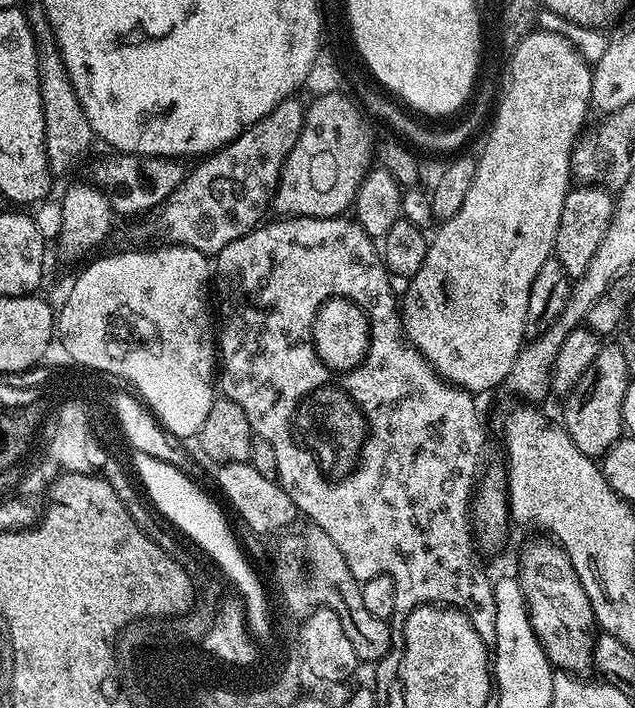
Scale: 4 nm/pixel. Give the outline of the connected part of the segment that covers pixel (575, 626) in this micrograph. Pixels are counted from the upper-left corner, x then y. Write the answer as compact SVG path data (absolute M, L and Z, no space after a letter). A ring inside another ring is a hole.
M536 540L524 548L520 556L520 572L518 579L522 594L525 596L529 612L529 620L532 623L534 634L540 639L553 669L560 669L575 674L584 674L592 668L592 646L594 643L595 614L592 613L590 599L586 596L582 582L575 573L571 560L556 542L547 544L544 540Z

